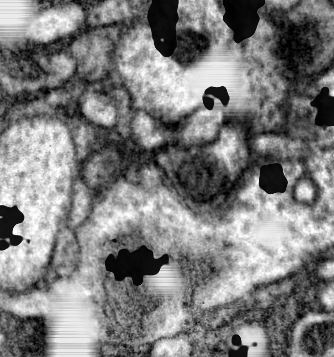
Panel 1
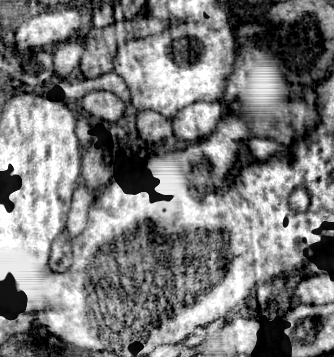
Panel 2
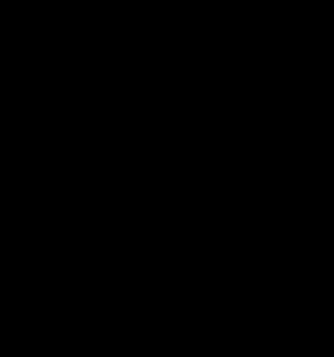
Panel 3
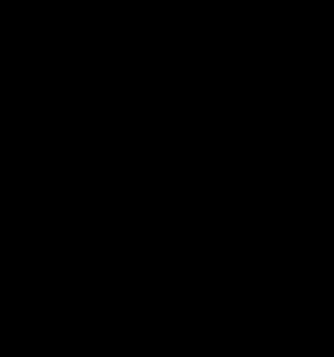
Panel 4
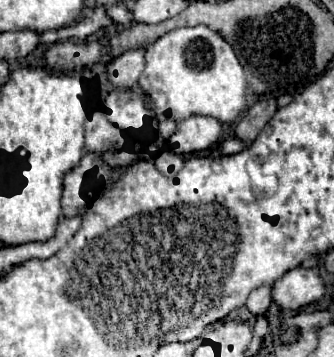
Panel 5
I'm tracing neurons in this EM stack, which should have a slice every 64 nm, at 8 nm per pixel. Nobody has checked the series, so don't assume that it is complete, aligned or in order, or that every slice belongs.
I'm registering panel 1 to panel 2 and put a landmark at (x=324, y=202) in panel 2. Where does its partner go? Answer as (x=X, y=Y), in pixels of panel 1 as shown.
(x=331, y=195)

